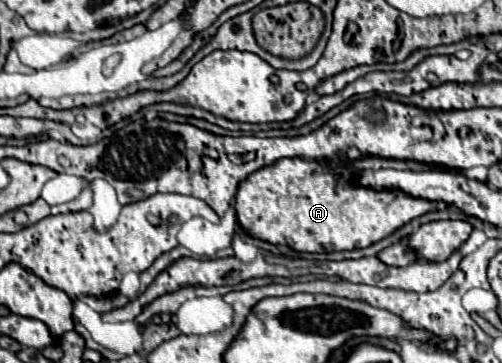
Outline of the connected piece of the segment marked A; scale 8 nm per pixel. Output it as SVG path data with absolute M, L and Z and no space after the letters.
M280 158L278 162L256 170L240 184L234 206L238 222L250 236L272 244L282 244L294 250L298 248L298 242L302 246L310 240L318 244L332 244L334 250L354 250L376 244L378 240L390 236L394 230L402 228L410 220L438 206L438 202L410 198L408 194L402 194L402 190L362 190L362 186L354 186L354 174L358 172L352 168L352 164L342 164L340 176L340 166L322 166L318 160L308 158Z

